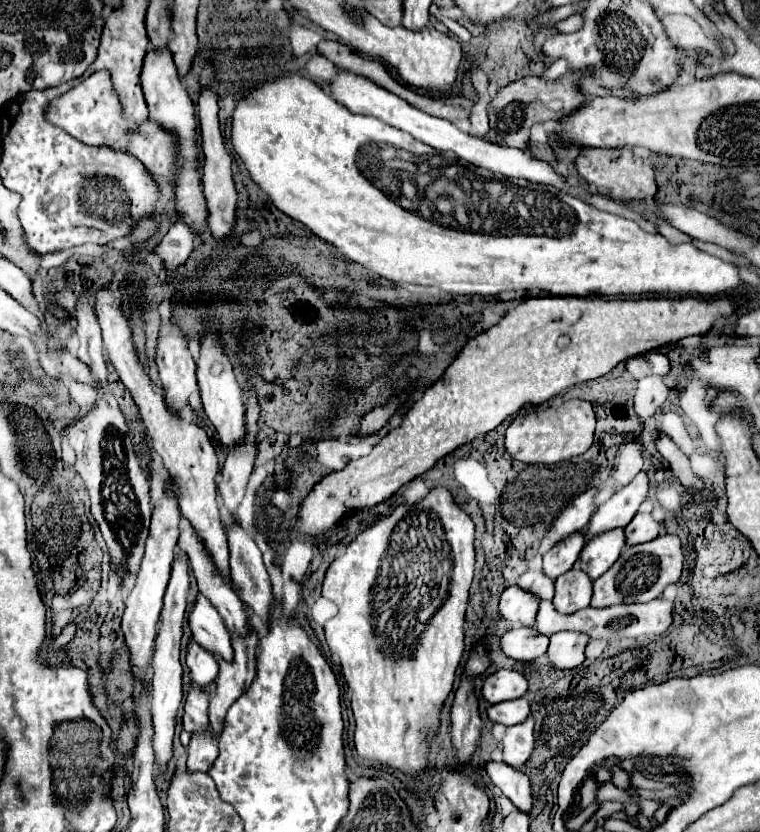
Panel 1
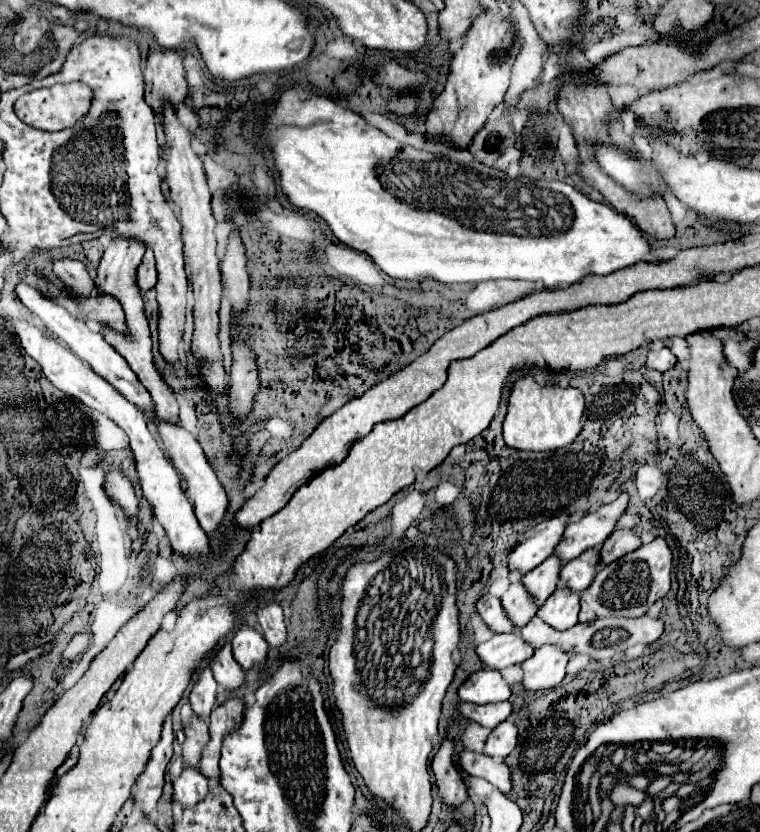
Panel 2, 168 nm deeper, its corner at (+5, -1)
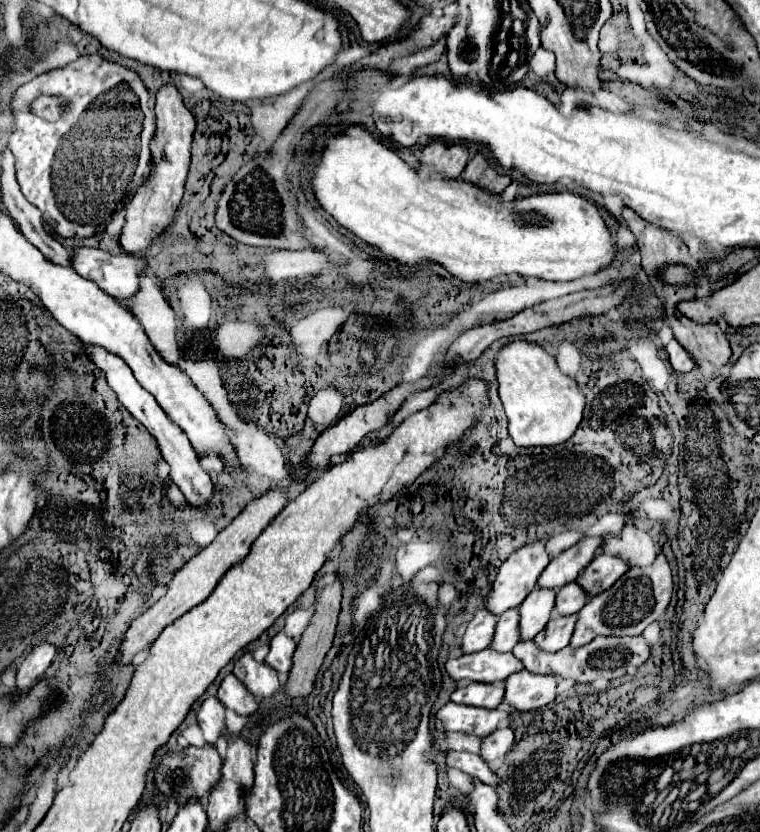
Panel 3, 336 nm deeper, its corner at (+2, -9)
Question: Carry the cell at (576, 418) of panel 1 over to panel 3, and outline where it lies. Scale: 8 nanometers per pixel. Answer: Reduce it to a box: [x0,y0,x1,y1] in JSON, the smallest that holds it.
[495,340,585,446]

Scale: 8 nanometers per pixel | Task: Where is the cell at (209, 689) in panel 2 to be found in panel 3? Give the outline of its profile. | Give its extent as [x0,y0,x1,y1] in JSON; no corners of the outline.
[197,698,225,746]

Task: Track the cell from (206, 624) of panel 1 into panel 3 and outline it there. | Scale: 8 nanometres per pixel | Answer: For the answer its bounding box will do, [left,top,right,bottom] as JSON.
[217,674,259,716]

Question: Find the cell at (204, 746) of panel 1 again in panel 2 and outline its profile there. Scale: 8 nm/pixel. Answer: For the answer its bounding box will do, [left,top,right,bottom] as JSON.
[174,768,208,806]

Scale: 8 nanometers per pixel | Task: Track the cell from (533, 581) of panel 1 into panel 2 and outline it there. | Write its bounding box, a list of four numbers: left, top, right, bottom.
[502,582,538,628]

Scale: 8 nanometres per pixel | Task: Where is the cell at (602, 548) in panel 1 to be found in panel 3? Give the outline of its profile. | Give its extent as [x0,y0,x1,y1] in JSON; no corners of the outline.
[555,582,587,616]

